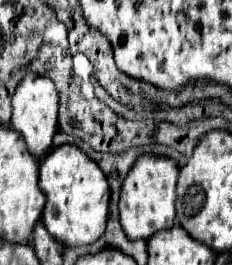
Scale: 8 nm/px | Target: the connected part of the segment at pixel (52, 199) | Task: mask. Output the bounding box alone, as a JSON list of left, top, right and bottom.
[39,145,109,247]

